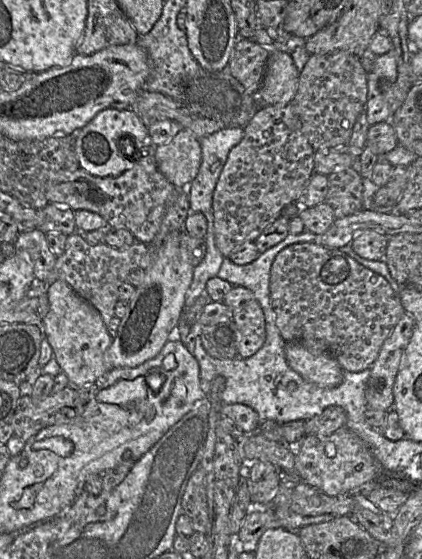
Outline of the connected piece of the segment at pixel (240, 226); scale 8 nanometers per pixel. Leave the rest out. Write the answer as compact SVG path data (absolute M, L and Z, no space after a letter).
M292 104L259 107L243 128L242 140L230 150L213 193L215 244L224 258L244 242L254 242L267 226L281 216L286 205L297 202L315 173L314 154L315 150L302 132L301 121L294 114Z

